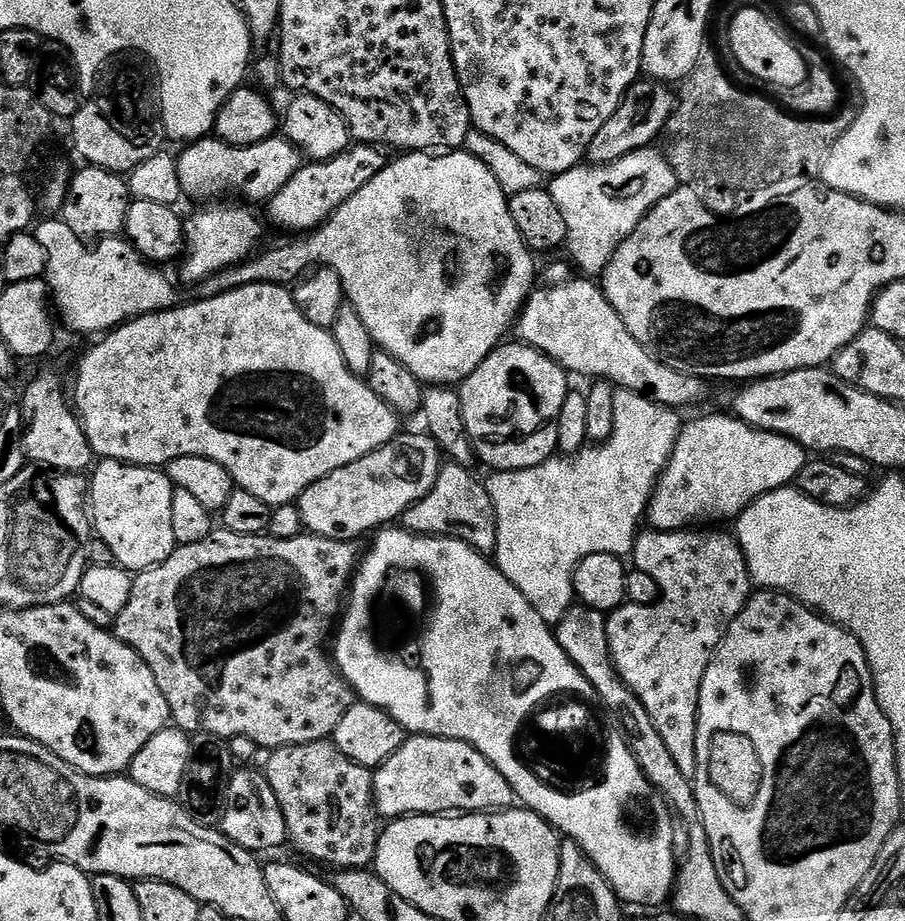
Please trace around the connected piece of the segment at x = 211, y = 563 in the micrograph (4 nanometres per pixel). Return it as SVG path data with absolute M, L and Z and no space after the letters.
M214 530L202 542L181 544L175 552L153 568L135 573L130 590L130 602L114 618L114 634L123 644L130 646L150 666L158 682L158 690L168 703L168 714L171 723L181 732L195 734L205 732L208 736L245 736L254 742L257 749L275 750L286 746L302 746L332 737L338 730L338 722L350 710L354 702L354 693L344 677L336 671L333 657L330 655L330 641L342 612L352 579L358 572L358 552L355 543L346 540L331 540L321 536L302 534L298 538L276 540L273 536L261 534L247 536L227 530Z

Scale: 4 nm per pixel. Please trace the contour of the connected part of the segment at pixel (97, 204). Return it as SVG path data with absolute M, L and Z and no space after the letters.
M91 166L81 167L81 172L71 177L68 185L68 193L64 199L62 209L62 219L74 234L78 234L81 240L85 242L99 242L105 238L116 238L123 233L124 223L128 214L128 205L130 203L130 193L123 175L115 172L107 172L104 168L94 168Z

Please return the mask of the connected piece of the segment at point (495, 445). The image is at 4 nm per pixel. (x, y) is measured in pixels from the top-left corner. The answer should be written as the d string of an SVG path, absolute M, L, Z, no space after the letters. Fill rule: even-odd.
M505 342L492 351L486 362L482 362L482 366L467 376L458 388L462 418L477 461L481 465L489 464L489 469L498 472L517 472L553 459L557 451L558 414L562 414L562 402L566 402L570 391L568 380L570 376L564 367L528 344Z

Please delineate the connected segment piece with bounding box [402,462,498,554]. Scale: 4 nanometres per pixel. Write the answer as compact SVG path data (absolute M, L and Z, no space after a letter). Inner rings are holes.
M445 463L430 494L404 511L402 524L408 531L419 532L421 536L452 536L479 552L492 554L496 551L498 526L492 499L487 487L481 481L479 484L472 470L463 464Z

